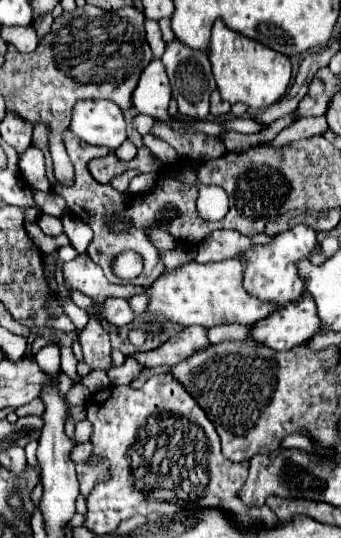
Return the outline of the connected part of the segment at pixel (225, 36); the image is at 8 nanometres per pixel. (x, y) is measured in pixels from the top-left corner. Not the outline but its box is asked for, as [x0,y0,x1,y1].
[209,21,291,109]

